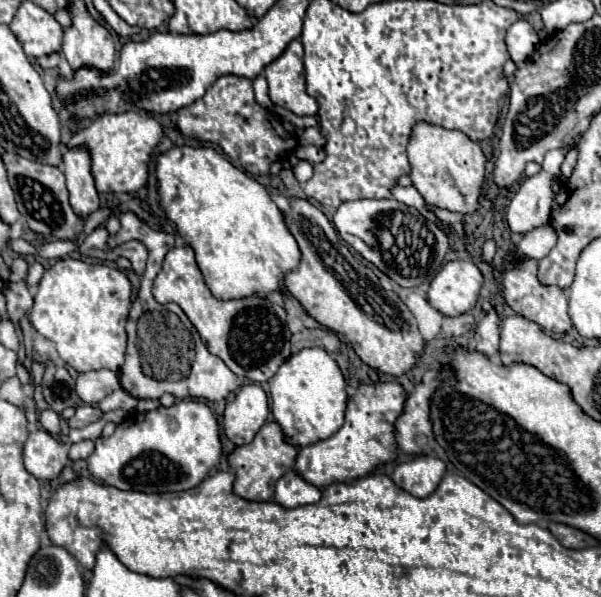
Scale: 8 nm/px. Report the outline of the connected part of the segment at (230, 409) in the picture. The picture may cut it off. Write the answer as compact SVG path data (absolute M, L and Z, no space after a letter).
M256 383L244 385L224 409L224 435L234 445L246 445L266 423L268 397Z

